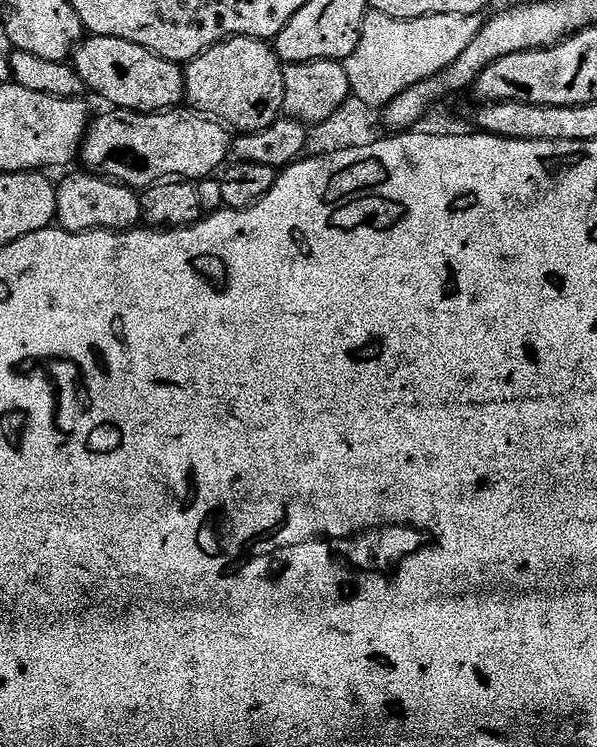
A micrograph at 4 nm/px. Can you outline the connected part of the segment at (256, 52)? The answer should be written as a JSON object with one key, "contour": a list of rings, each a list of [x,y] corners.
{"contour":[[[232,36],[187,61],[184,68],[187,107],[219,120],[237,133],[266,130],[284,112],[284,70],[285,65],[271,43],[249,36]]]}

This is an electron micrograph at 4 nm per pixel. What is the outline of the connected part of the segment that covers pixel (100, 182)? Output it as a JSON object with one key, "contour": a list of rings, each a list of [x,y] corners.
{"contour":[[[87,170],[79,171],[69,171],[69,176],[56,184],[56,220],[59,227],[67,232],[93,232],[99,228],[122,232],[141,223],[140,196],[133,189]]]}

